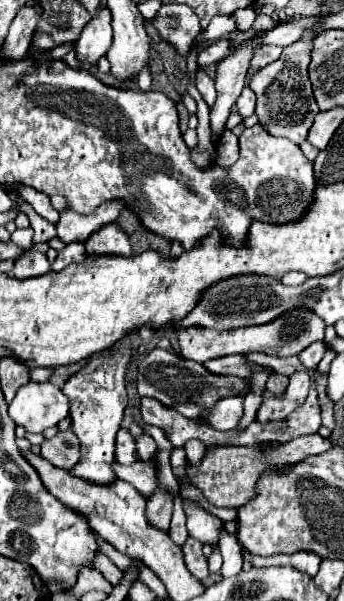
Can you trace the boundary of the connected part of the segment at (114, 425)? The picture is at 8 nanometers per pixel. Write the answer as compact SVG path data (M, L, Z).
M118 346L118 350L96 354L80 372L70 376L62 388L70 400L72 430L80 440L80 460L70 468L70 474L78 474L78 478L86 478L86 482L98 482L98 486L108 486L118 480L112 464L116 464L116 432L120 430L124 408L128 404L124 374L130 358L130 346Z

